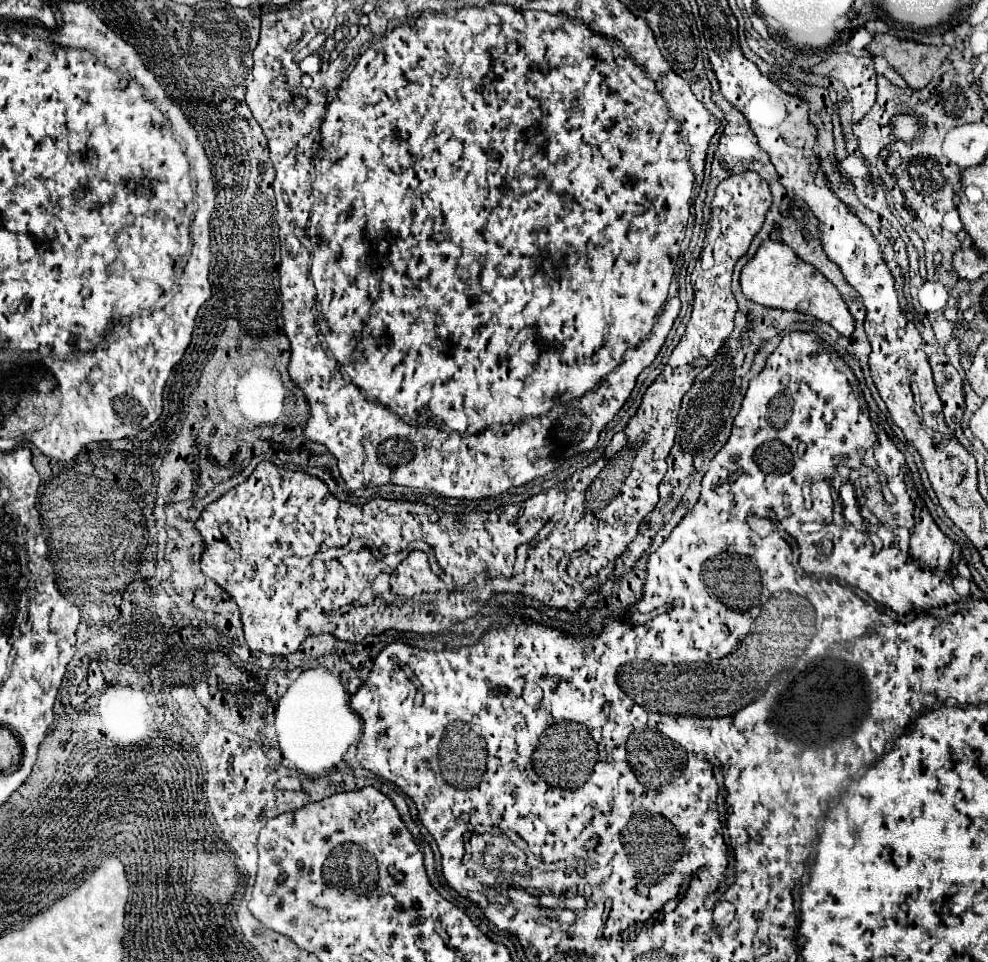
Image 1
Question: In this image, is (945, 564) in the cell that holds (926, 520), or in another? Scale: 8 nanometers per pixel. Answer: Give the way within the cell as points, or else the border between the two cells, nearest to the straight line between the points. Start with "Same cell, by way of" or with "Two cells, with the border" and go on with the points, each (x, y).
Same cell, by way of (925, 539), (943, 550)

